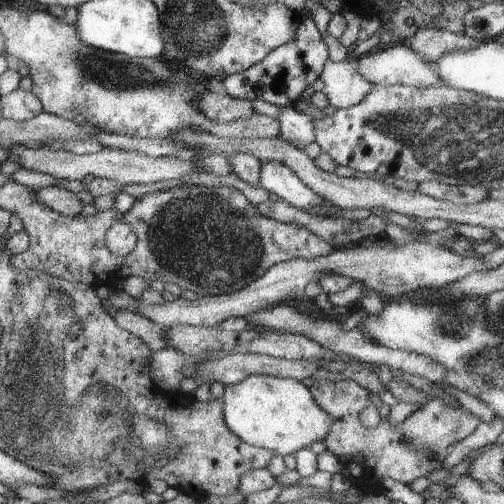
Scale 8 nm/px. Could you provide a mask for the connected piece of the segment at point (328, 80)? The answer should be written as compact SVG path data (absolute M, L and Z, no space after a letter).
M343 58L341 62L327 60L323 64L319 79L323 88L320 92L327 99L328 106L346 108L354 106L365 99L373 87L358 72L358 60Z

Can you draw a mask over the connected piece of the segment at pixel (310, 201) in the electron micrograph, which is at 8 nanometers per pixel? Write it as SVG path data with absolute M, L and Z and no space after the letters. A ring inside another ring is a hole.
M270 160L260 162L259 171L258 184L291 207L320 217L327 217L327 215L323 214L323 208L317 204L323 202L325 206L333 207L328 201L308 190L299 178L281 162Z

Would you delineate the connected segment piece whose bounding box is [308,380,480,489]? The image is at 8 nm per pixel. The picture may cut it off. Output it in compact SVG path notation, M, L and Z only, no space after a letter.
M349 380L334 382L314 381L308 390L315 405L322 412L325 412L330 419L330 428L322 440L323 445L327 449L332 450L332 454L337 455L339 458L344 457L348 459L351 456L361 456L361 476L363 474L367 474L367 478L375 476L378 489L379 486L382 486L383 479L393 480L397 483L397 486L407 486L418 478L426 478L435 470L440 470L450 452L451 446L472 434L480 424L475 416L467 413L461 406L452 408L441 403L438 399L429 399L425 405L409 414L401 423L392 424L386 418L379 420L375 428L364 428L358 420L358 413L370 402L367 396L368 392L363 388Z

